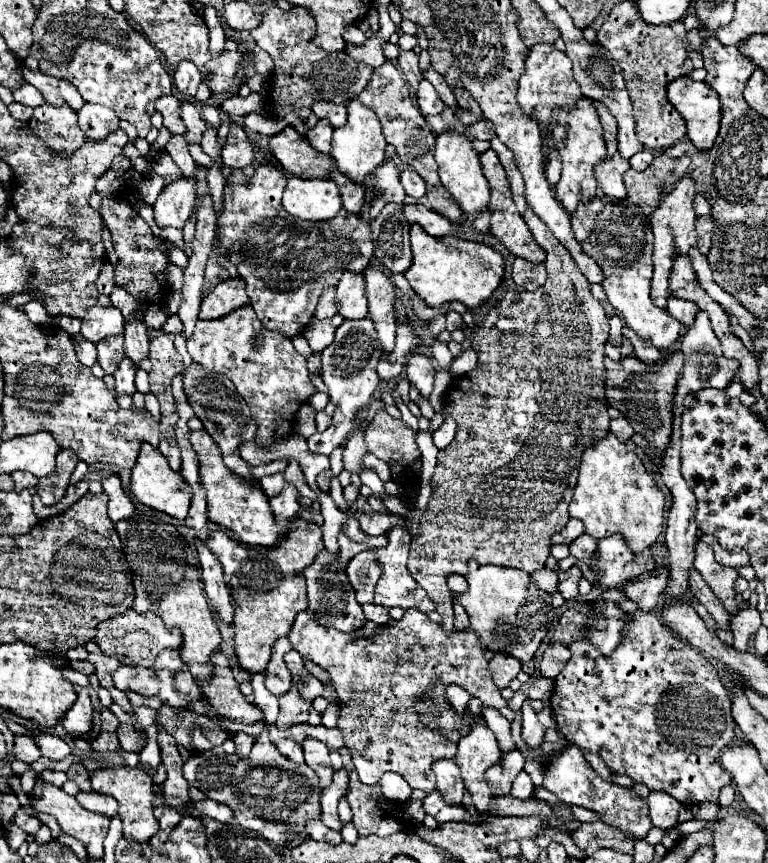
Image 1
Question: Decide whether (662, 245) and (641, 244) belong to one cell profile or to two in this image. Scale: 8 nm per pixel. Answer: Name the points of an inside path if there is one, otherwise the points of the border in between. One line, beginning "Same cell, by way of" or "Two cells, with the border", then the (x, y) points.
Two cells, with the border (652, 210), (651, 221), (649, 222), (653, 237), (653, 275), (650, 295), (653, 304), (656, 304), (659, 308), (667, 309)

